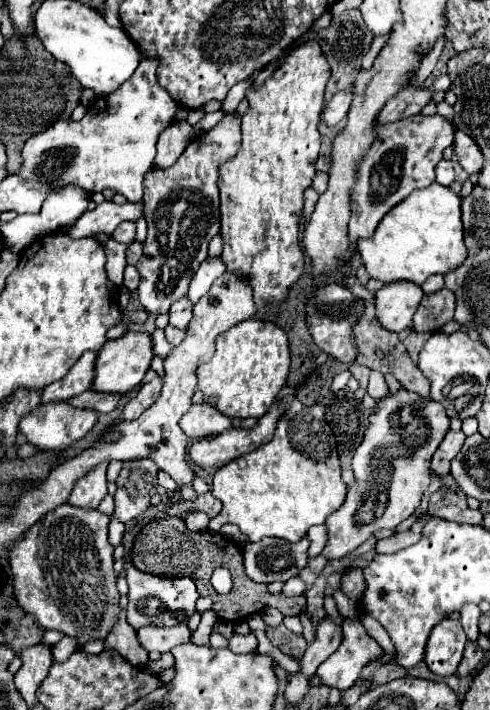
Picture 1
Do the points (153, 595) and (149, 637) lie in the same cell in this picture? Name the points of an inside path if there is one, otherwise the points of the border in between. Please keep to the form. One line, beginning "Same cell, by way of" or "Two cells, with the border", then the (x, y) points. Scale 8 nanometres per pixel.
Two cells, with the border (136, 631), (150, 625), (160, 627), (173, 627), (186, 624)

